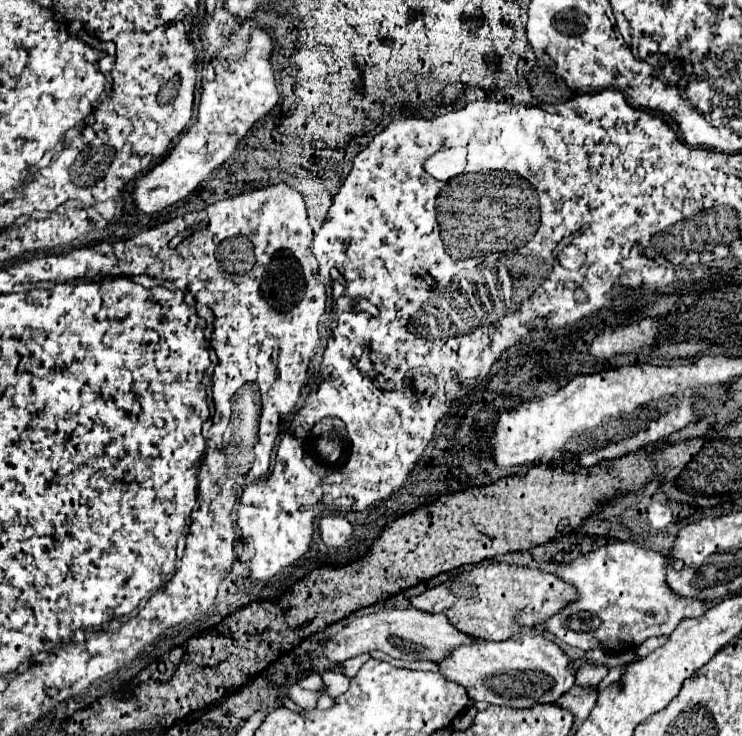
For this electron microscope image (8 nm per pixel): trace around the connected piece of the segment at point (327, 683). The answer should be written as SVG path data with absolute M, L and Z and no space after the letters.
M324 672L322 682L324 682L324 694L330 698L338 698L340 694L344 694L350 684L350 680L340 672Z

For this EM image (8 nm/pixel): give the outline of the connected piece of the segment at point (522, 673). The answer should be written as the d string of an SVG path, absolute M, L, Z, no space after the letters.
M518 632L504 642L474 640L470 644L462 644L460 648L454 648L452 652L448 652L442 658L442 662L438 662L438 670L446 680L464 686L468 698L474 702L484 700L488 704L504 704L510 708L532 708L536 704L552 704L574 686L574 676L572 672L568 672L568 660L570 658L554 642L546 640L544 636Z

